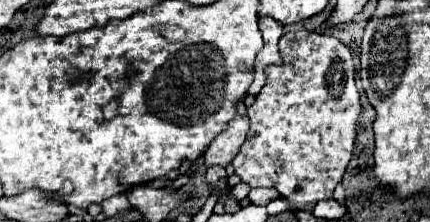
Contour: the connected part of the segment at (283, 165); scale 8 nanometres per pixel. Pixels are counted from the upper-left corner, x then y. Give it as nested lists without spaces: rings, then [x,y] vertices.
[[[307,29],[287,31],[279,39],[279,49],[283,65],[267,69],[267,83],[255,97],[255,103],[247,109],[251,129],[239,155],[233,159],[235,173],[249,187],[275,187],[281,197],[289,201],[313,203],[331,199],[353,155],[355,127],[361,117],[351,51],[333,35],[319,35]]]

